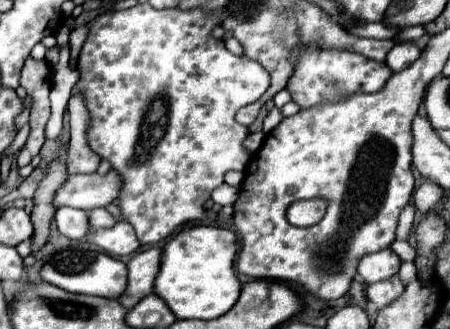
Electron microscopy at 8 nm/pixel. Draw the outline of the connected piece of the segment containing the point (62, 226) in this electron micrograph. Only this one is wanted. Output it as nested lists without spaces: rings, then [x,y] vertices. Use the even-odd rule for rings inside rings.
[[[73,207],[57,209],[55,221],[59,231],[69,239],[83,239],[89,233],[89,215],[83,209]]]

